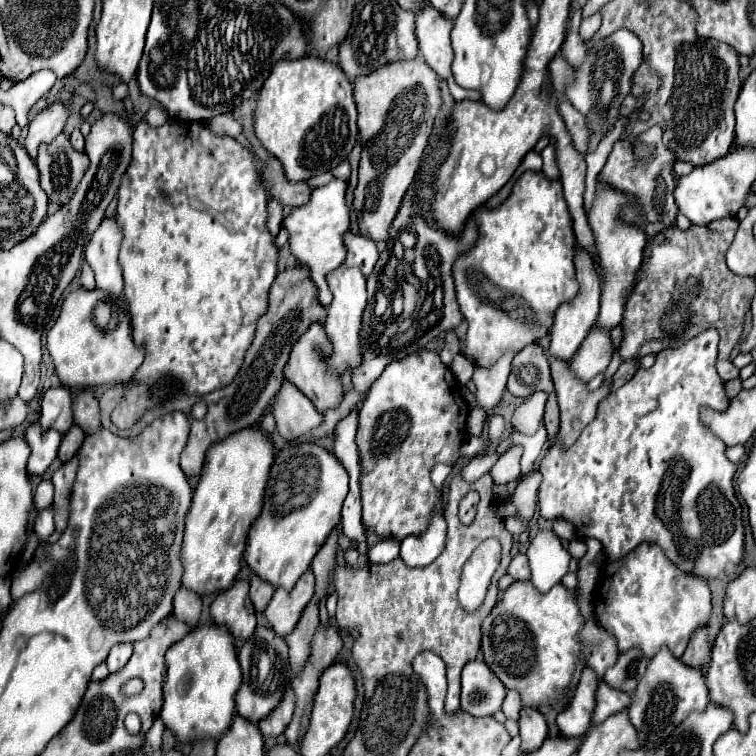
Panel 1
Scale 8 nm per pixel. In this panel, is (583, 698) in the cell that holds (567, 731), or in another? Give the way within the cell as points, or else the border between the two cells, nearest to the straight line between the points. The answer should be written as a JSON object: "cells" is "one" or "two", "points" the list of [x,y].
{"cells":"one","points":[[578,711]]}

